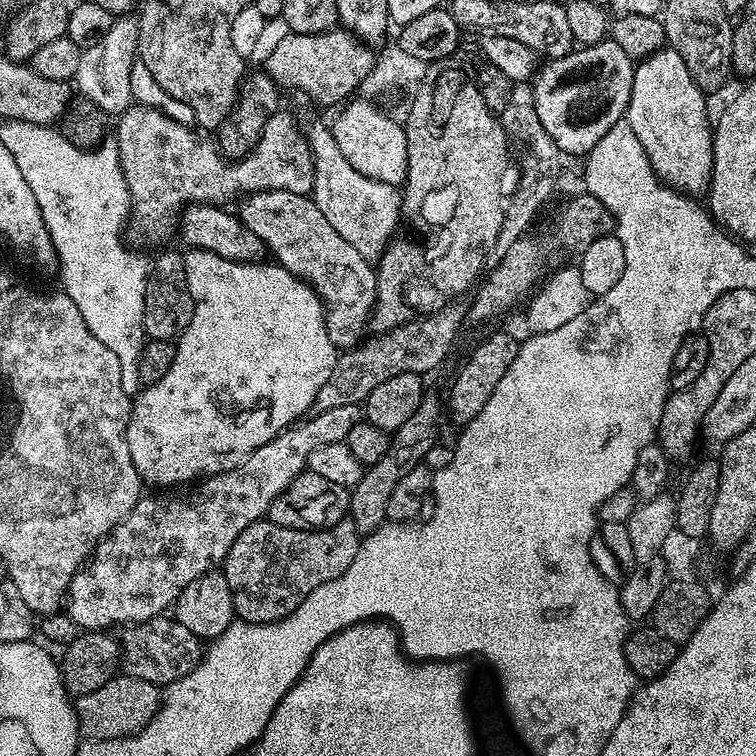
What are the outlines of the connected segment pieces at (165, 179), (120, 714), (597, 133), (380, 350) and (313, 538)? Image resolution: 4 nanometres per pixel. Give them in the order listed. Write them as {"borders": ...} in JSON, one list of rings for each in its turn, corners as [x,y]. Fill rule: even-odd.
{"borders":[[[[127,108],[119,117],[120,125],[114,128],[114,139],[118,142],[122,174],[128,183],[132,211],[130,228],[144,240],[164,240],[175,233],[181,212],[189,204],[218,204],[235,201],[250,192],[287,190],[290,193],[309,195],[313,188],[313,154],[305,131],[299,128],[295,118],[285,110],[278,110],[266,122],[259,142],[241,160],[229,160],[216,146],[215,139],[208,140],[199,131],[191,132],[172,116],[163,116],[156,108]]],[[[127,674],[117,675],[93,693],[75,699],[74,707],[80,735],[84,740],[96,741],[136,735],[151,722],[154,714],[160,709],[161,699],[159,685]]],[[[611,38],[573,49],[564,57],[551,59],[537,69],[530,86],[530,89],[532,88],[530,98],[535,109],[538,110],[538,118],[541,119],[542,126],[545,127],[550,138],[554,139],[563,155],[585,157],[597,145],[599,138],[623,119],[629,104],[634,70],[634,60],[626,54],[618,42]],[[568,77],[570,84],[562,84],[562,81]]],[[[449,306],[440,312],[407,320],[398,328],[375,335],[374,340],[366,340],[355,348],[341,351],[334,370],[330,370],[330,378],[326,378],[326,386],[322,386],[322,390],[318,390],[318,398],[314,398],[312,412],[334,410],[334,406],[363,405],[370,390],[374,390],[374,386],[382,386],[382,382],[386,382],[386,378],[394,378],[394,374],[427,374],[434,371],[447,358],[460,332],[460,319],[465,319],[465,309],[456,307]]],[[[346,518],[329,528],[298,530],[278,526],[270,519],[259,520],[242,530],[230,546],[222,571],[230,582],[230,594],[236,607],[236,616],[253,622],[271,622],[286,618],[322,582],[330,582],[343,574],[354,562],[362,533]]]]}

